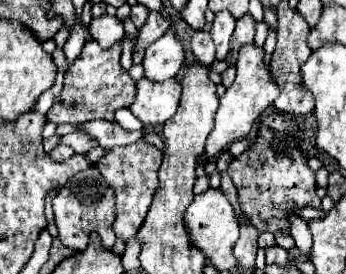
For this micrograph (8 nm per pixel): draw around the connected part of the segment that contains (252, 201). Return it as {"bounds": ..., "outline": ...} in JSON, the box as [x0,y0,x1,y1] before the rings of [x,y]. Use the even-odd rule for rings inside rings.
{"bounds":[227,115,321,233],"outline":[[[269,115],[263,117],[259,125],[259,137],[253,141],[253,145],[235,157],[227,169],[231,175],[235,187],[237,187],[237,199],[243,209],[243,215],[247,221],[259,231],[259,233],[289,233],[289,213],[301,207],[313,207],[321,209],[321,199],[315,195],[315,173],[307,167],[307,159],[303,153],[285,141],[285,135],[297,135],[299,127],[295,121],[289,121],[285,115]]]}

